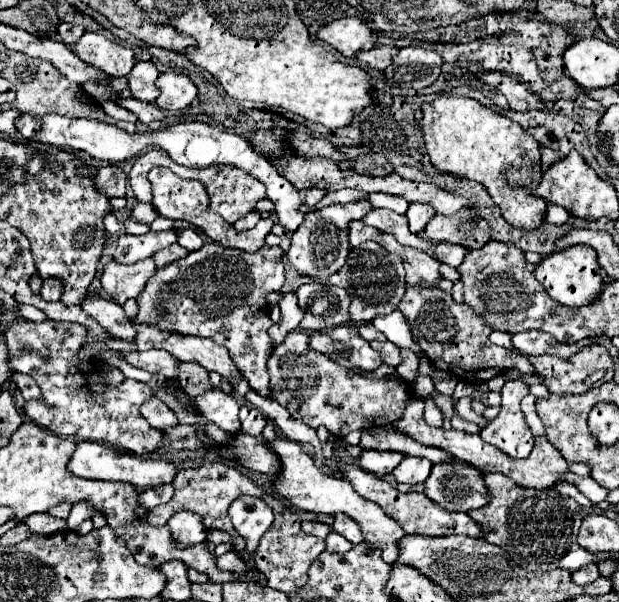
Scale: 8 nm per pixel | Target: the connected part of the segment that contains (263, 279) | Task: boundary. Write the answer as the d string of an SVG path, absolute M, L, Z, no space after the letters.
M204 243L202 249L188 253L184 259L176 261L176 265L180 273L170 283L160 279L162 269L150 277L136 299L140 307L136 321L156 325L164 331L216 341L228 349L250 389L262 397L270 397L266 361L272 353L272 341L268 337L272 319L266 295L270 291L280 291L284 285L282 249L264 245L256 253L246 253L218 243Z

